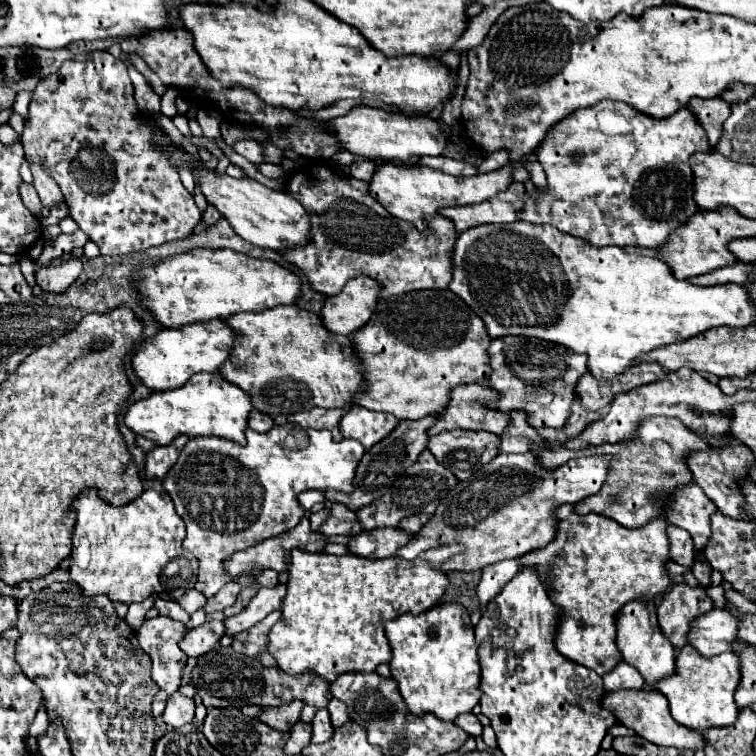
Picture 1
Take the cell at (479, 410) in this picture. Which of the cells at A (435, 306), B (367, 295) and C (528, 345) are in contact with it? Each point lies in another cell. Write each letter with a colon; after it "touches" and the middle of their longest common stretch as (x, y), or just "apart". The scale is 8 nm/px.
A: touches (454, 388)
B: apart
C: touches (495, 399)

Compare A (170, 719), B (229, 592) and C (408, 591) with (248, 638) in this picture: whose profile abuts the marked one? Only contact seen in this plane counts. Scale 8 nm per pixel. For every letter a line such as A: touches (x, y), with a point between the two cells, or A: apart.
A: apart
B: apart
C: touches (270, 630)

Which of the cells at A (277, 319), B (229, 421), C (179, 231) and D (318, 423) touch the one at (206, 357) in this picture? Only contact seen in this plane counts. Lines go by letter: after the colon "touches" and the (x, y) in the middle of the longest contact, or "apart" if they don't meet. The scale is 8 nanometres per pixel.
A: touches (233, 344)
B: touches (186, 380)
C: apart
D: apart

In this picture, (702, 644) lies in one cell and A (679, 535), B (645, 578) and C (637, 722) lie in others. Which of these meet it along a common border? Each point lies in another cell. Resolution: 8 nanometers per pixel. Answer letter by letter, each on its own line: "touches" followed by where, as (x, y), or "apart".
A: apart
B: apart
C: apart

